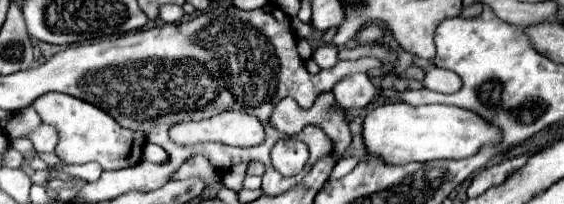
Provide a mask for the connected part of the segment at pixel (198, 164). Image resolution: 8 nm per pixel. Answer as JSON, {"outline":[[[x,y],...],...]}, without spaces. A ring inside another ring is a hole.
{"outline":[[[201,154],[189,158],[177,172],[173,172],[171,180],[185,180],[185,178],[191,178],[191,176],[199,176],[199,178],[203,178],[203,180],[207,182],[207,186],[211,186],[211,184],[219,184],[219,178],[215,176],[211,164],[209,164]]]}

